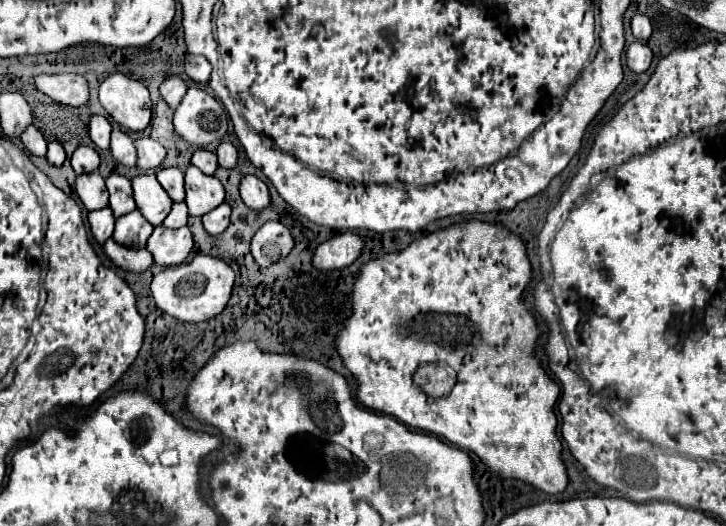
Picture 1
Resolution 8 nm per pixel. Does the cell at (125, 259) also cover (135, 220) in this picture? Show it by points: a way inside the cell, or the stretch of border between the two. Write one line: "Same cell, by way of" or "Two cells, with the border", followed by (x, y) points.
Two cells, with the border (112, 238), (117, 244), (126, 246), (127, 248), (146, 248)

